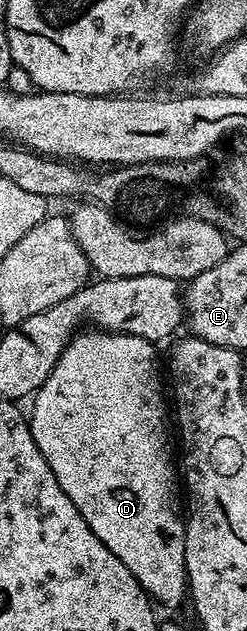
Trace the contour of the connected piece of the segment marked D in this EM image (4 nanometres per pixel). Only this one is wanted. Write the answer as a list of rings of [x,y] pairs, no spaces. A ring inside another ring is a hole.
[[[83,329],[72,335],[71,340],[67,342],[67,348],[61,353],[61,357],[57,361],[57,365],[53,365],[53,373],[49,373],[49,377],[39,386],[39,390],[33,396],[31,411],[29,410],[29,422],[31,424],[31,432],[33,433],[33,441],[37,441],[37,449],[41,449],[41,457],[45,457],[45,461],[49,461],[49,469],[53,469],[53,477],[57,477],[57,485],[61,485],[61,489],[65,489],[69,501],[73,501],[73,505],[77,505],[77,513],[81,513],[81,517],[85,517],[85,521],[89,525],[89,529],[93,529],[93,533],[97,533],[97,537],[105,546],[115,554],[121,561],[121,565],[125,565],[125,569],[129,569],[129,573],[133,573],[133,577],[137,577],[137,581],[147,592],[148,596],[156,604],[164,603],[167,607],[175,607],[182,599],[186,600],[189,595],[187,585],[187,566],[185,565],[185,526],[184,520],[181,518],[181,511],[175,508],[175,479],[177,483],[177,467],[171,464],[171,447],[167,444],[167,419],[169,423],[169,403],[163,400],[163,387],[165,391],[165,383],[159,380],[159,359],[155,356],[156,344],[150,339],[142,339],[136,335],[122,335],[116,331],[101,331],[98,329]]]

